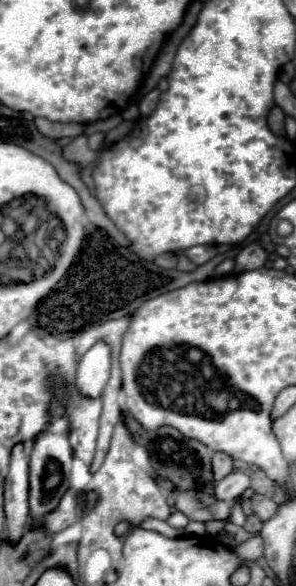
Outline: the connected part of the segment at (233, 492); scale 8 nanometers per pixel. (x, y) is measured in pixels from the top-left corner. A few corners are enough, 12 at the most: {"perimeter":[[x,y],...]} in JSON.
{"perimeter":[[232,472],[214,486],[218,500],[230,502],[248,486],[244,472]]}

